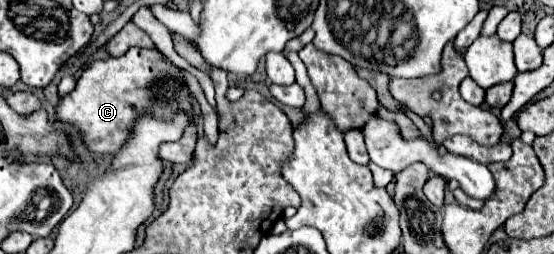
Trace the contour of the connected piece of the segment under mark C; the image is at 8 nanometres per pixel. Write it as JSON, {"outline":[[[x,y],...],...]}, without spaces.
{"outline":[[[131,47],[121,57],[107,57],[93,61],[77,79],[77,85],[71,93],[59,99],[57,117],[61,121],[73,123],[83,135],[91,151],[97,153],[115,153],[123,149],[133,135],[133,125],[143,113],[151,113],[163,119],[173,119],[179,113],[187,113],[189,123],[179,141],[161,143],[159,159],[165,163],[183,163],[187,165],[193,157],[197,141],[197,123],[193,111],[193,95],[183,83],[183,69],[173,65],[159,49],[149,47]]]}

